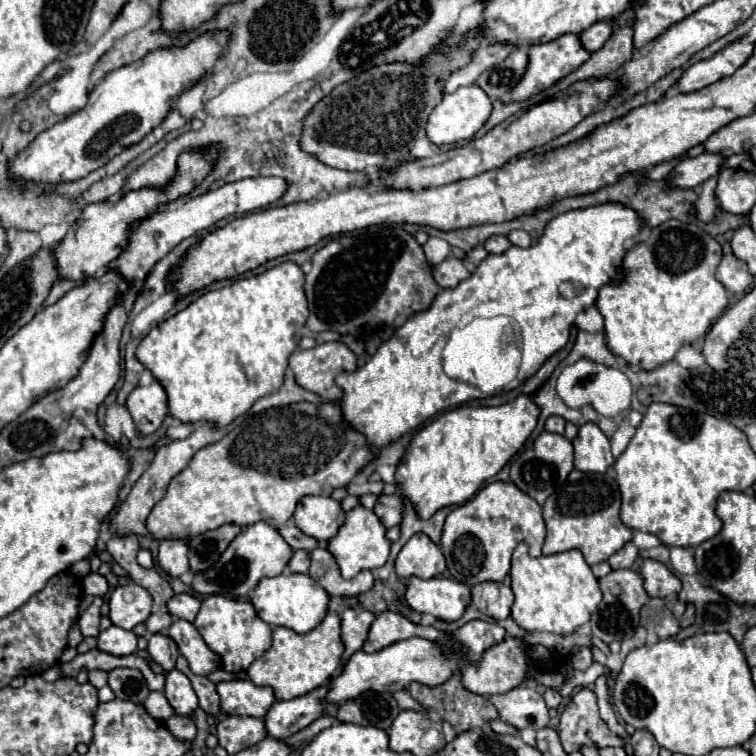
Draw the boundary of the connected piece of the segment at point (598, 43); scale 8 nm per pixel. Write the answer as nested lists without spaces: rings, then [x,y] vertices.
[[[599,21],[599,23],[591,25],[589,29],[585,29],[585,31],[579,35],[579,39],[581,39],[581,45],[583,45],[589,53],[593,53],[593,51],[597,51],[597,49],[603,47],[603,43],[611,37],[611,33],[613,33],[613,27],[611,27],[607,21]]]

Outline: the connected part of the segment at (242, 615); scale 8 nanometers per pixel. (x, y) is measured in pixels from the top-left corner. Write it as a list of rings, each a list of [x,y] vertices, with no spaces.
[[[209,595],[201,603],[201,609],[193,621],[207,647],[221,657],[223,671],[245,671],[255,659],[259,659],[271,647],[271,627],[257,615],[249,601],[229,599],[223,595]]]

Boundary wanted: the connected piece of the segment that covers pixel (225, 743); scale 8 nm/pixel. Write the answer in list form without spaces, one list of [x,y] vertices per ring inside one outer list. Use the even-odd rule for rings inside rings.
[[[227,717],[217,725],[217,737],[219,745],[233,755],[259,743],[263,737],[267,737],[267,731],[265,723],[257,717]]]

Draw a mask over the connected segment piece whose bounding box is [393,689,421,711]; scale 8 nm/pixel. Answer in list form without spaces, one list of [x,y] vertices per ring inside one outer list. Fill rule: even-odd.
[[[401,689],[401,691],[395,691],[393,693],[393,697],[395,697],[395,701],[397,701],[397,705],[401,707],[401,709],[421,709],[421,705],[405,691],[405,689]]]

